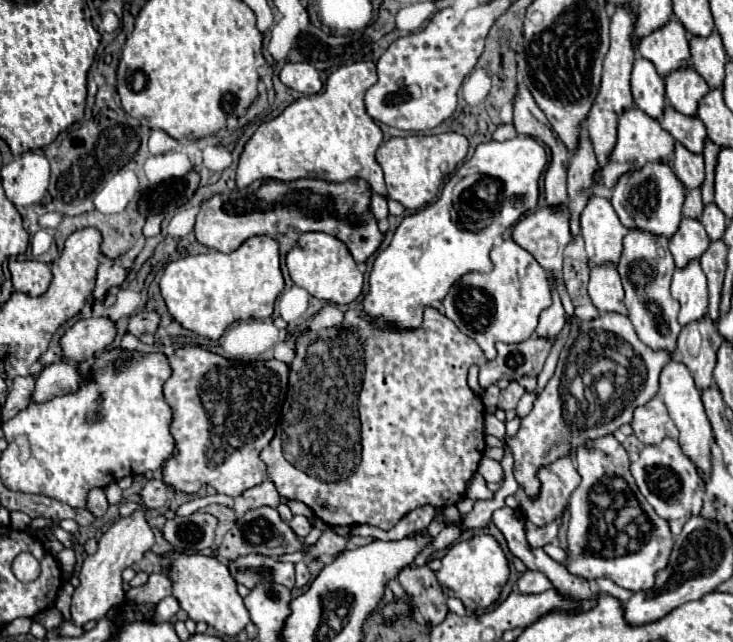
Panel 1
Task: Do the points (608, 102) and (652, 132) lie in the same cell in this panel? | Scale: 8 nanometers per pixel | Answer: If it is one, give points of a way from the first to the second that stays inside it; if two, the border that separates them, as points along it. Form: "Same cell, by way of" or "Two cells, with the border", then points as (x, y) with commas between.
Two cells, with the border (603, 165), (606, 165), (611, 150), (614, 150), (615, 142), (617, 141), (618, 121), (621, 114), (625, 110), (630, 110), (632, 105), (634, 105)

